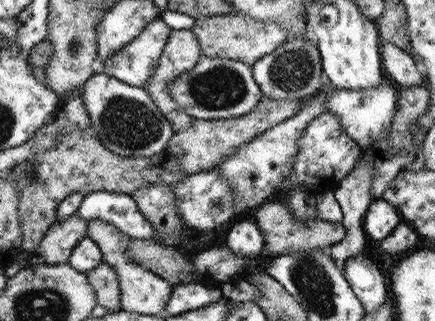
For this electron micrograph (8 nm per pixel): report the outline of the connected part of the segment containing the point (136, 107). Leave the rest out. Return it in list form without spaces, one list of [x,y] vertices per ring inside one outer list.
[[[96,70],[83,87],[83,103],[100,141],[124,158],[153,157],[167,149],[175,130],[152,100],[148,90],[129,86],[128,82]]]

